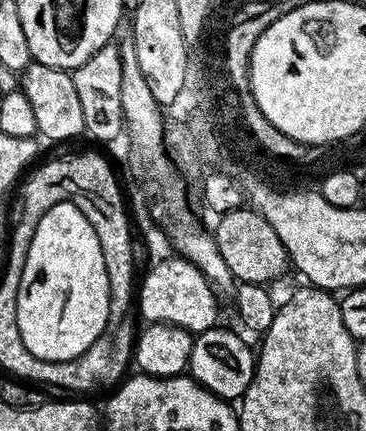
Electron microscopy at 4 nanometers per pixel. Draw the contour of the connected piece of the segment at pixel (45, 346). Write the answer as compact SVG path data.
M60 200L52 203L47 214L39 218L39 226L35 226L35 238L31 238L29 243L23 278L19 282L17 321L23 346L27 346L35 358L53 361L75 359L88 350L97 338L106 335L110 327L105 255L91 222L87 222L87 218L83 218L83 210L71 202Z

